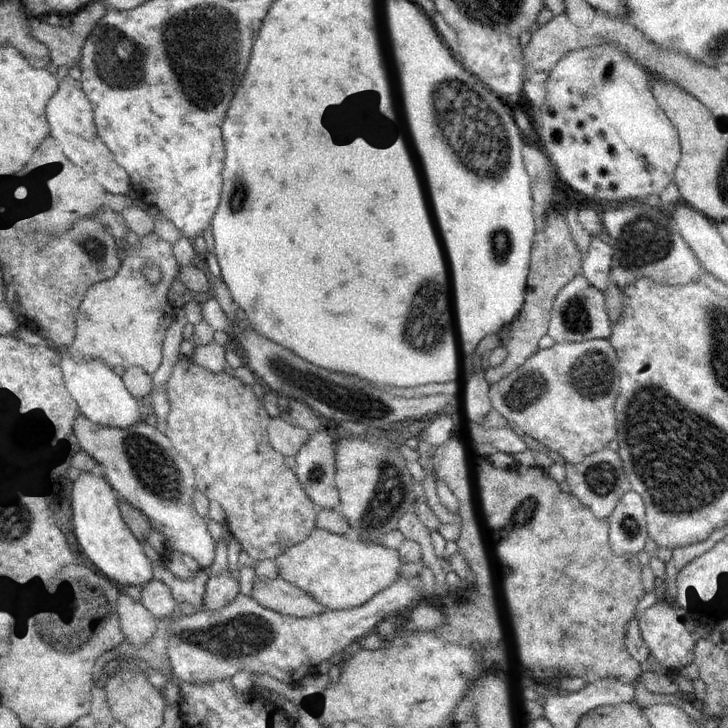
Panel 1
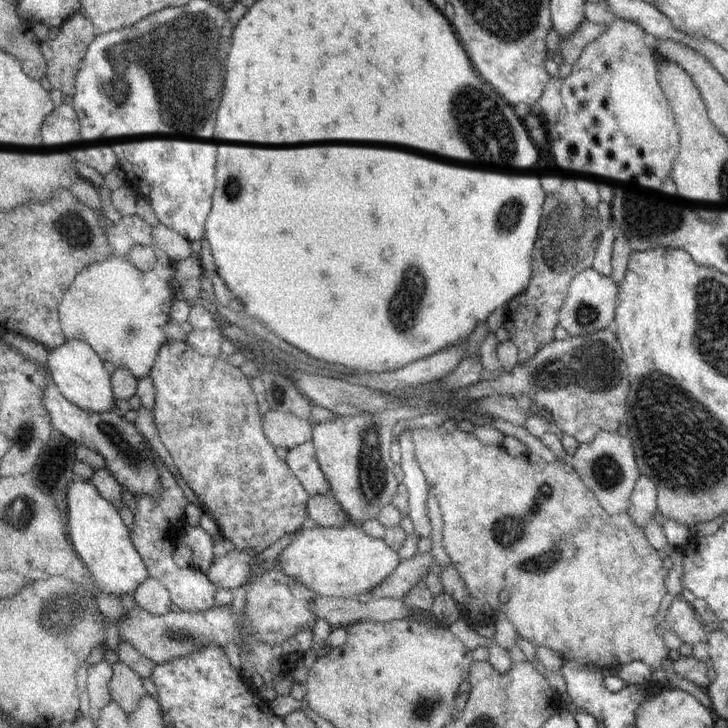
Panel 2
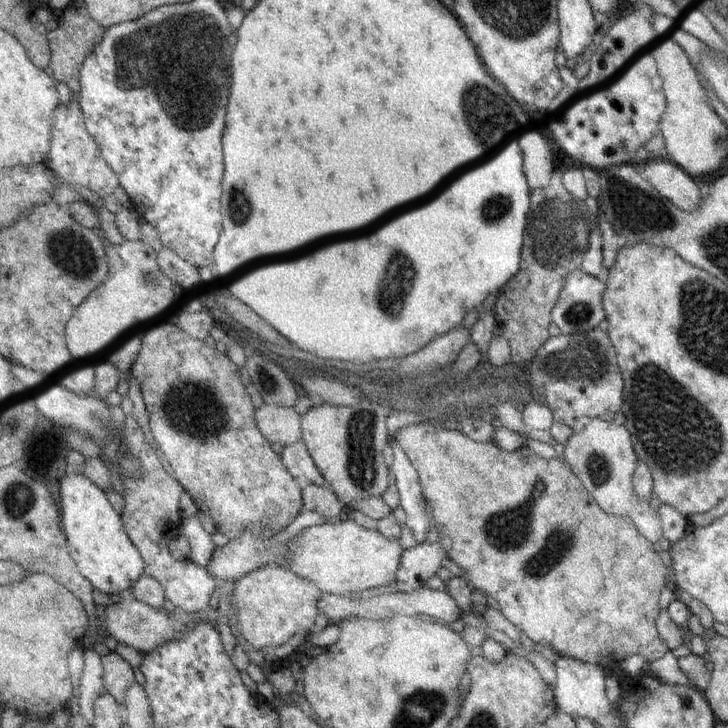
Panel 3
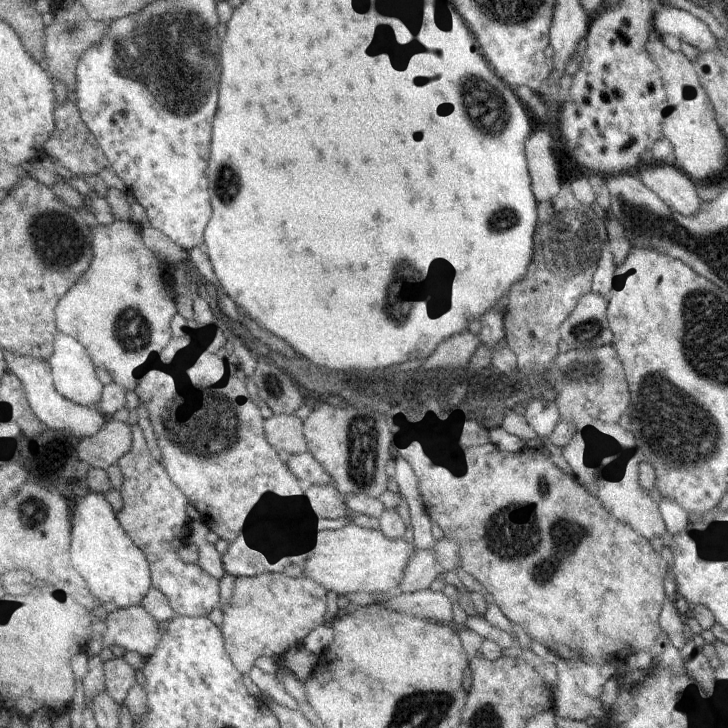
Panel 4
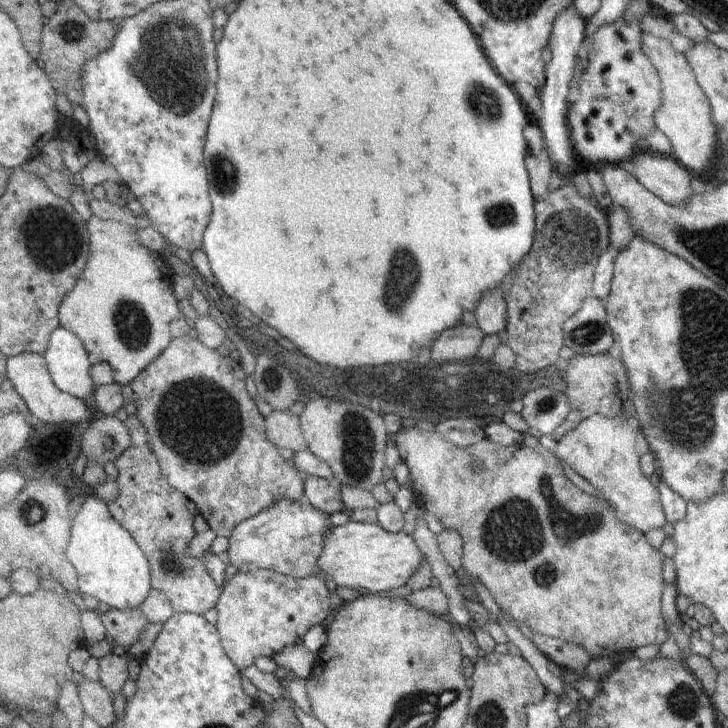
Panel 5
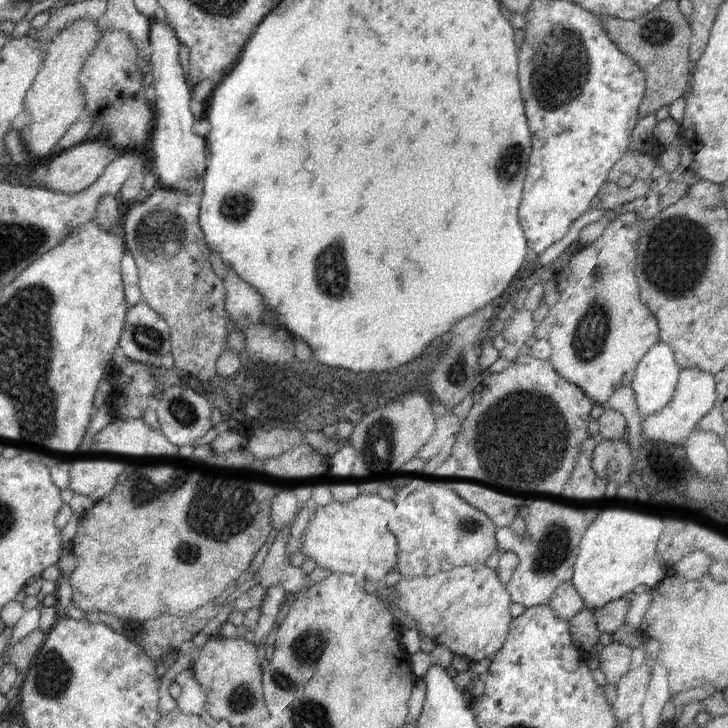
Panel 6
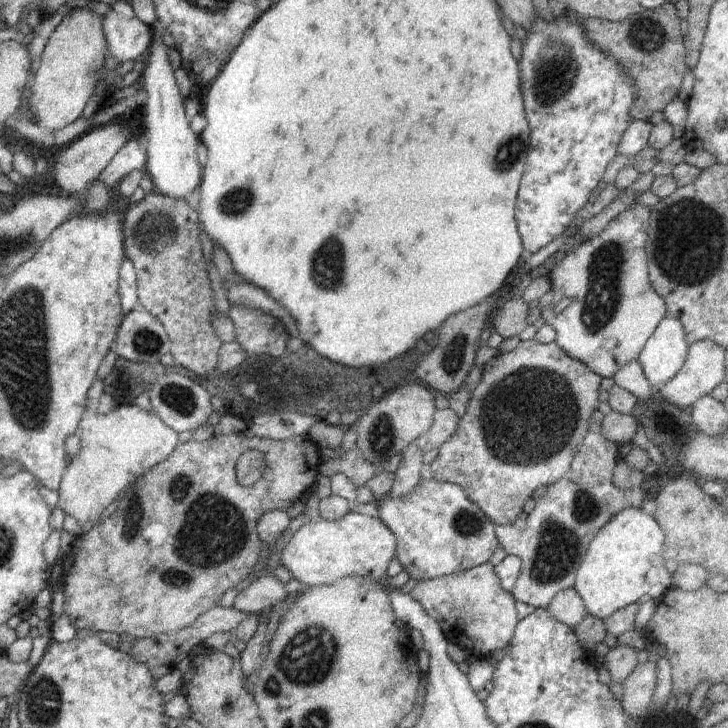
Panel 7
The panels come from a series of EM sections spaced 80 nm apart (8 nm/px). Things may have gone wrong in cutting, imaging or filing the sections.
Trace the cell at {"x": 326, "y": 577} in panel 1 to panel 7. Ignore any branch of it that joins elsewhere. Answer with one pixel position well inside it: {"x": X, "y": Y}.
{"x": 358, "y": 546}

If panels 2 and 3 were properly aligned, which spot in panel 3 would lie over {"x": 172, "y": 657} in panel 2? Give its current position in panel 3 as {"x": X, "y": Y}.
{"x": 169, "y": 653}

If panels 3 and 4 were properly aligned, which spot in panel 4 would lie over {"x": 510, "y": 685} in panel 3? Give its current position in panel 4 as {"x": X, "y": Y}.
{"x": 512, "y": 688}

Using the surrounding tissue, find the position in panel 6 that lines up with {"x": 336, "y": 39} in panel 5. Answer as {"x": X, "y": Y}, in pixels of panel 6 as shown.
{"x": 396, "y": 36}

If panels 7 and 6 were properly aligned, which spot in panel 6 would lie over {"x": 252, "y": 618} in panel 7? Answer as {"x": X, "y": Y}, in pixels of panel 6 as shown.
{"x": 259, "y": 602}

